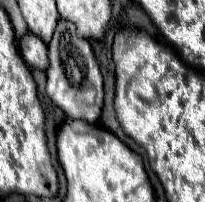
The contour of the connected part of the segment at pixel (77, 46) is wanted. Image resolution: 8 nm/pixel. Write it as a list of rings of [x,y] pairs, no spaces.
[[[59,20],[53,40],[49,42],[49,68],[47,68],[47,96],[57,104],[69,118],[97,124],[103,108],[103,74],[95,58],[89,40],[77,34],[73,22]]]

